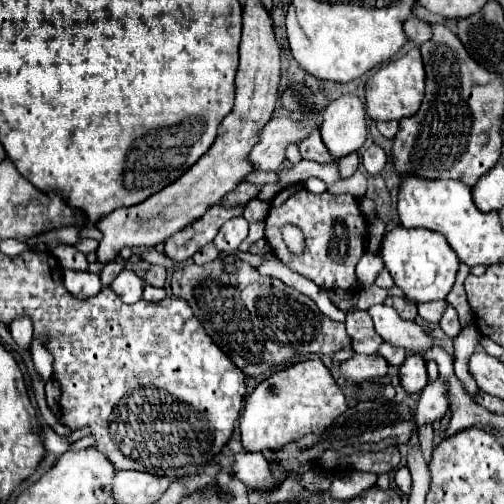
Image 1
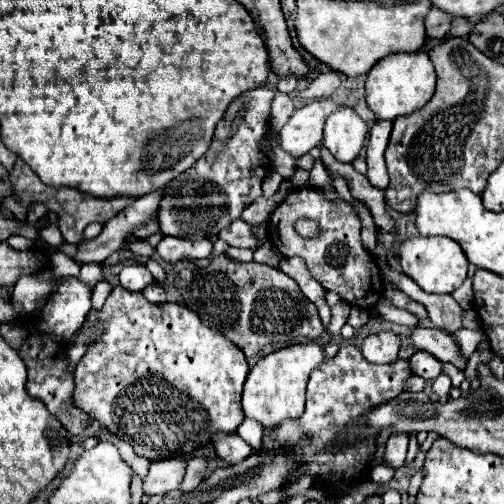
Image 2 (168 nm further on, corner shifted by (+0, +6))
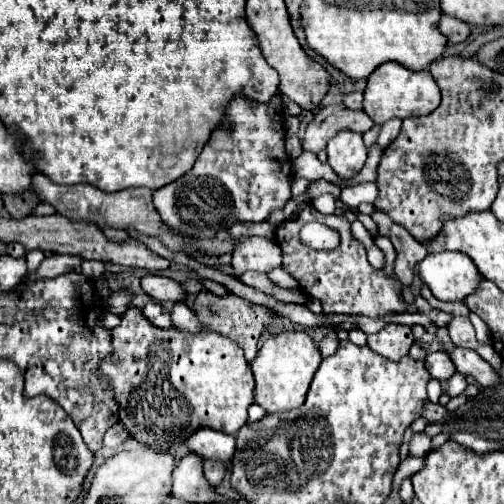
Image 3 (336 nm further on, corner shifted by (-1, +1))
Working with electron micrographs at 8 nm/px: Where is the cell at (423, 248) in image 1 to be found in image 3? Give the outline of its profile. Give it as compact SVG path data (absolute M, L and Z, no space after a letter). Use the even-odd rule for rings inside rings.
M456 251L428 253L426 259L418 263L418 273L440 301L464 301L482 281L474 261Z

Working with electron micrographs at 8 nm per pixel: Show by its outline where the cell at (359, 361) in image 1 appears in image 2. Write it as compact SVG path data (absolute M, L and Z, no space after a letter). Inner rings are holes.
M379 332L369 334L363 342L363 356L373 364L389 364L397 360L401 340L393 332Z

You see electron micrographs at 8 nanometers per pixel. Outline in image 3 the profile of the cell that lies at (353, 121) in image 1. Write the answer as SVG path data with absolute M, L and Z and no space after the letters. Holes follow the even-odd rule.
M342 131L328 141L328 163L340 179L352 179L366 161L366 145L362 135L352 131Z

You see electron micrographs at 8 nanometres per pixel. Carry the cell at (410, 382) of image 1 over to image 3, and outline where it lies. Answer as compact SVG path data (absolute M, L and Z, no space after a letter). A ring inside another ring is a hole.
M436 351L436 353L428 353L426 357L426 367L428 367L428 373L442 381L442 379L450 379L454 373L456 373L456 367L452 365L452 359L448 357L446 351Z

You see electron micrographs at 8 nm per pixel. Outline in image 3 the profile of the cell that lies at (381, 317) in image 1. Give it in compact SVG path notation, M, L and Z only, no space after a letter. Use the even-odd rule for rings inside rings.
M454 349L450 353L456 371L464 373L464 375L472 375L480 385L484 387L500 387L500 379L498 373L492 369L492 365L488 365L476 351L472 349Z

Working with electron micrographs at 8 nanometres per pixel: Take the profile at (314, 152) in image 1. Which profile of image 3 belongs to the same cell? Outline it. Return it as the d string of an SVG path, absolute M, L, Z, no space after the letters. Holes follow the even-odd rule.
M374 211L374 213L372 213L372 219L376 221L380 235L386 235L386 237L392 241L394 249L396 249L394 275L402 281L402 285L410 287L412 281L414 281L416 265L428 255L426 247L420 245L404 227L392 223L392 221L386 217L386 213Z

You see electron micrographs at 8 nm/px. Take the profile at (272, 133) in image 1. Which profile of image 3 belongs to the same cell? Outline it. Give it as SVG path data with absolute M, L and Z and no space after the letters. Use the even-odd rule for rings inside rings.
M330 105L330 107L320 109L314 115L314 121L306 127L302 147L304 151L318 153L326 149L326 143L336 133L348 129L348 131L364 135L372 125L374 125L372 119L368 119L364 111L352 111L344 105Z

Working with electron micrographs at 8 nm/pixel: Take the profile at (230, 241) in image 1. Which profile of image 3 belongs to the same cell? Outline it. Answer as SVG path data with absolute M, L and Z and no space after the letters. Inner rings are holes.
M246 237L232 253L232 267L236 275L246 271L268 273L282 265L282 251L274 239Z

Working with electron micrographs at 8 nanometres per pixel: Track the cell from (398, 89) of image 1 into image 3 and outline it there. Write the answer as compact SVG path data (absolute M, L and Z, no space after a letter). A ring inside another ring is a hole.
M382 63L370 77L364 89L364 113L376 123L382 125L394 117L418 117L428 115L440 105L440 89L428 69L424 71L408 71L398 63Z

